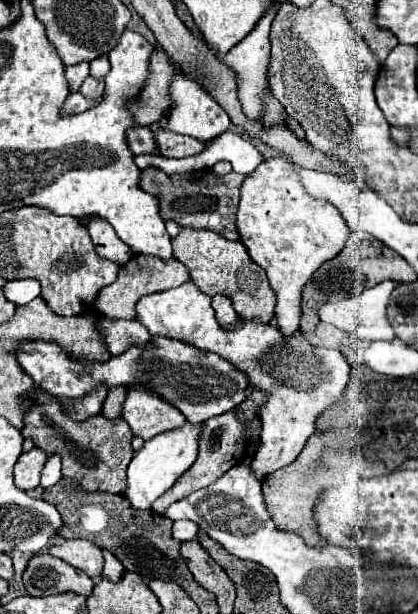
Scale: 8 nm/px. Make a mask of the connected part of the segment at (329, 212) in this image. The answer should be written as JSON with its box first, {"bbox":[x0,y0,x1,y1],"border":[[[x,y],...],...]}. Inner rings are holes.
{"bbox":[236,156,348,336],"border":[[[282,156],[266,158],[254,172],[246,176],[240,188],[240,204],[238,204],[238,214],[236,214],[236,226],[240,234],[240,242],[246,246],[250,258],[260,264],[270,280],[272,290],[276,292],[276,308],[274,308],[274,318],[276,326],[284,336],[292,336],[300,328],[300,316],[302,316],[302,290],[306,282],[312,278],[312,274],[328,260],[338,256],[338,252],[344,248],[344,242],[348,238],[348,228],[346,222],[342,220],[342,214],[338,208],[334,208],[326,200],[316,200],[312,198],[298,176],[298,168],[288,162]]]}

